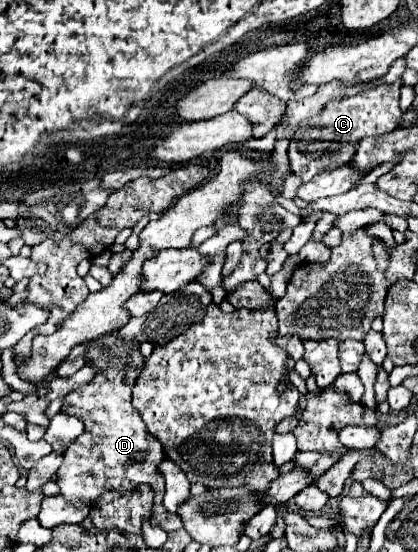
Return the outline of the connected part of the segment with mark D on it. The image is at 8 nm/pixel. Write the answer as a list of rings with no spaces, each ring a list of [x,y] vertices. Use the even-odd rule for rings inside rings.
[[[117,333],[103,335],[89,341],[89,361],[101,365],[101,373],[79,391],[65,397],[65,407],[61,413],[77,415],[85,423],[83,435],[79,435],[63,455],[63,465],[59,467],[57,485],[67,501],[95,501],[105,491],[116,490],[122,496],[130,494],[137,485],[149,485],[155,491],[155,525],[163,531],[175,531],[181,525],[181,517],[165,513],[163,495],[165,481],[157,473],[157,465],[165,459],[161,443],[147,433],[141,415],[131,405],[131,389],[139,371],[143,369],[143,359],[139,345],[121,343]]]

